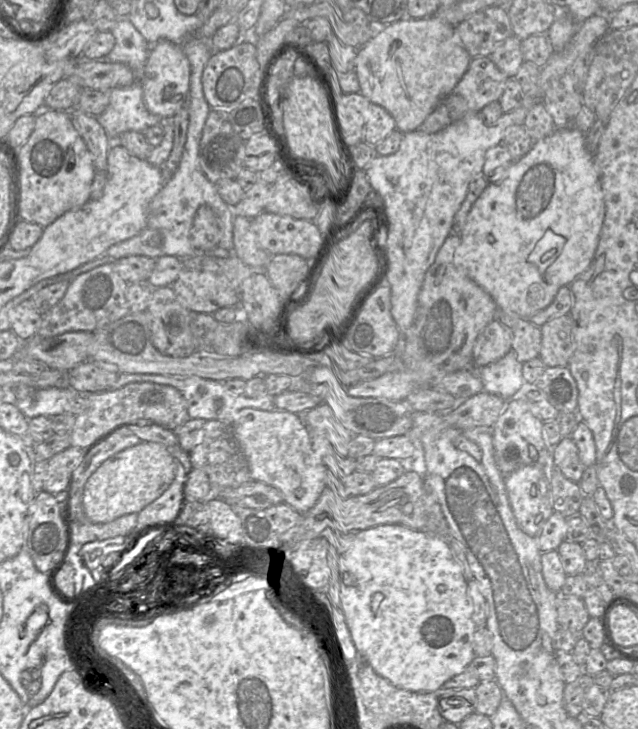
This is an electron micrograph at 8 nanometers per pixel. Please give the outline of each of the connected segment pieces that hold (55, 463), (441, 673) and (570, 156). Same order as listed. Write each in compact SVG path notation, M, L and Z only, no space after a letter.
M69 447L47 461L47 475L43 480L43 491L55 495L61 491L70 491L73 472L83 462L86 450Z
M384 524L357 532L352 536L352 543L343 553L338 553L337 574L339 599L351 639L358 653L373 670L393 685L412 692L432 692L439 689L446 681L464 671L475 657L473 635L476 625L472 620L473 604L469 596L470 572L458 560L447 541L441 541L420 530L403 525Z
M576 128L557 129L551 135L541 140L538 140L534 144L532 149L525 156L512 162L511 165L506 169L506 171L503 172L500 181L497 181L494 183L488 183L488 185L486 186L484 191L481 193L479 198L472 205L469 213L467 214L465 224L463 225L463 227L459 229L458 231L451 232L451 233L457 233L459 237L459 245L456 247L455 252L454 252L454 263L459 266L459 268L463 272L463 275L468 277L471 281L475 282L479 287L481 287L486 293L490 295L490 297L495 301L499 311L513 313L520 316L523 319L529 319L535 314L547 308L552 303L553 299L555 298L557 292L559 291L561 287L569 286L583 271L585 271L588 268L588 266L590 265L590 263L592 262L594 258L595 251L598 246L604 218L605 218L605 203L604 203L603 191L601 187L600 172L594 162L594 158L591 152L587 148L585 134Z

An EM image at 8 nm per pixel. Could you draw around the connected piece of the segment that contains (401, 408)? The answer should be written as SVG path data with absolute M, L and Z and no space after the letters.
M316 367L310 374L309 381L311 383L309 394L318 397L322 403L329 405L339 423L353 436L367 437L377 441L383 438L407 435L412 427L413 412L404 401L351 397L331 368Z

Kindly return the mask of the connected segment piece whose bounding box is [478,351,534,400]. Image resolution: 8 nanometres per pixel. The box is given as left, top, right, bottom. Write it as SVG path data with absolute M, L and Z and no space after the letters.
M510 351L500 360L479 368L478 375L483 383L484 391L510 400L521 395L526 388L534 388L526 386L522 376L522 366L523 363L517 359L515 353Z

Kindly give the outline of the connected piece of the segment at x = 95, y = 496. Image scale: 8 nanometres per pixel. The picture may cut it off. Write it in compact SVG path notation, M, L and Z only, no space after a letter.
M145 442L127 448L104 461L88 478L82 495L85 516L92 523L108 523L123 515L138 513L168 489L175 475L176 462L166 447Z

